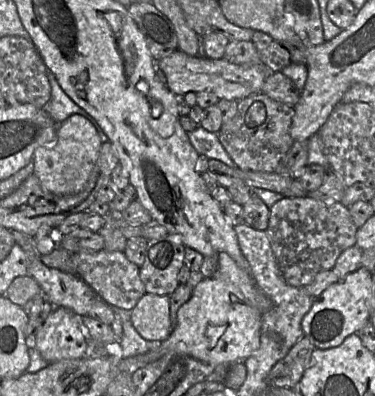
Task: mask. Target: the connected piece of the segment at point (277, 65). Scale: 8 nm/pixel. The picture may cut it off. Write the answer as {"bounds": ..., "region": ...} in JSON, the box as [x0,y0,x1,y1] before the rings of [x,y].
{"bounds":[251,31,307,72],"region":[[[254,31],[251,42],[256,47],[262,62],[273,72],[281,72],[291,63],[307,66],[305,54],[288,42],[278,41],[262,31]]]}

